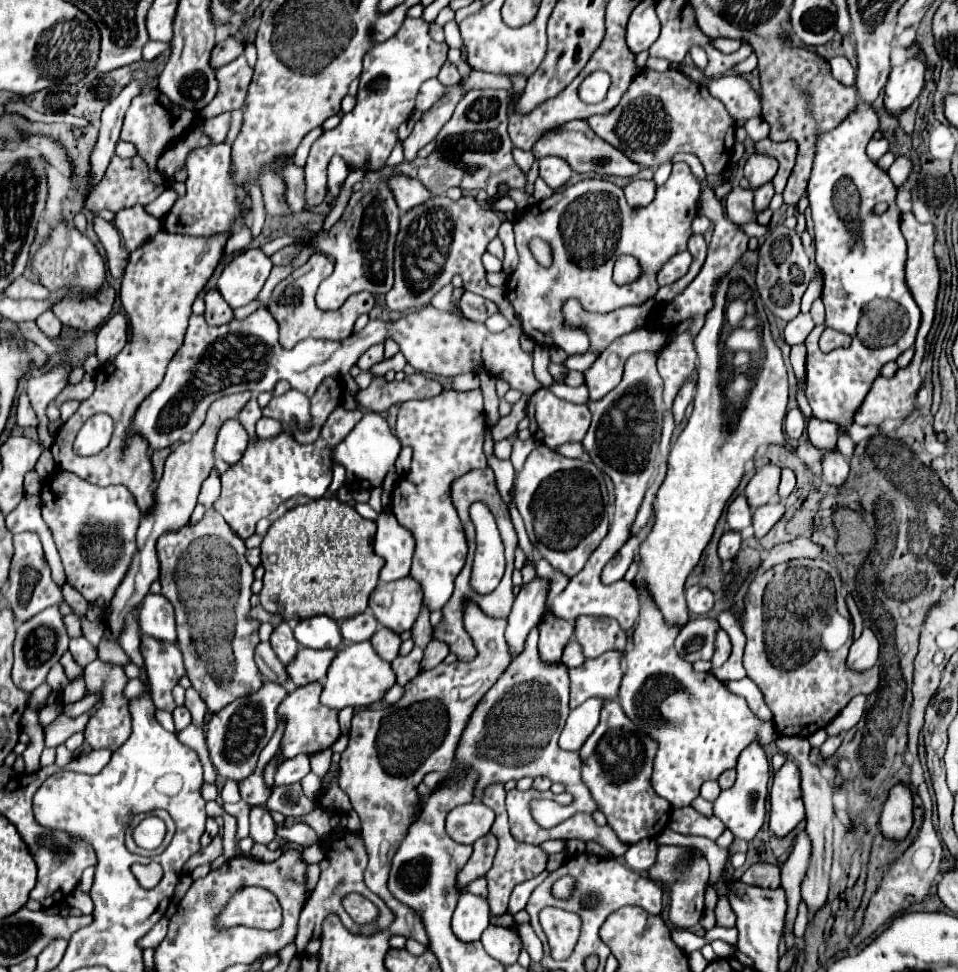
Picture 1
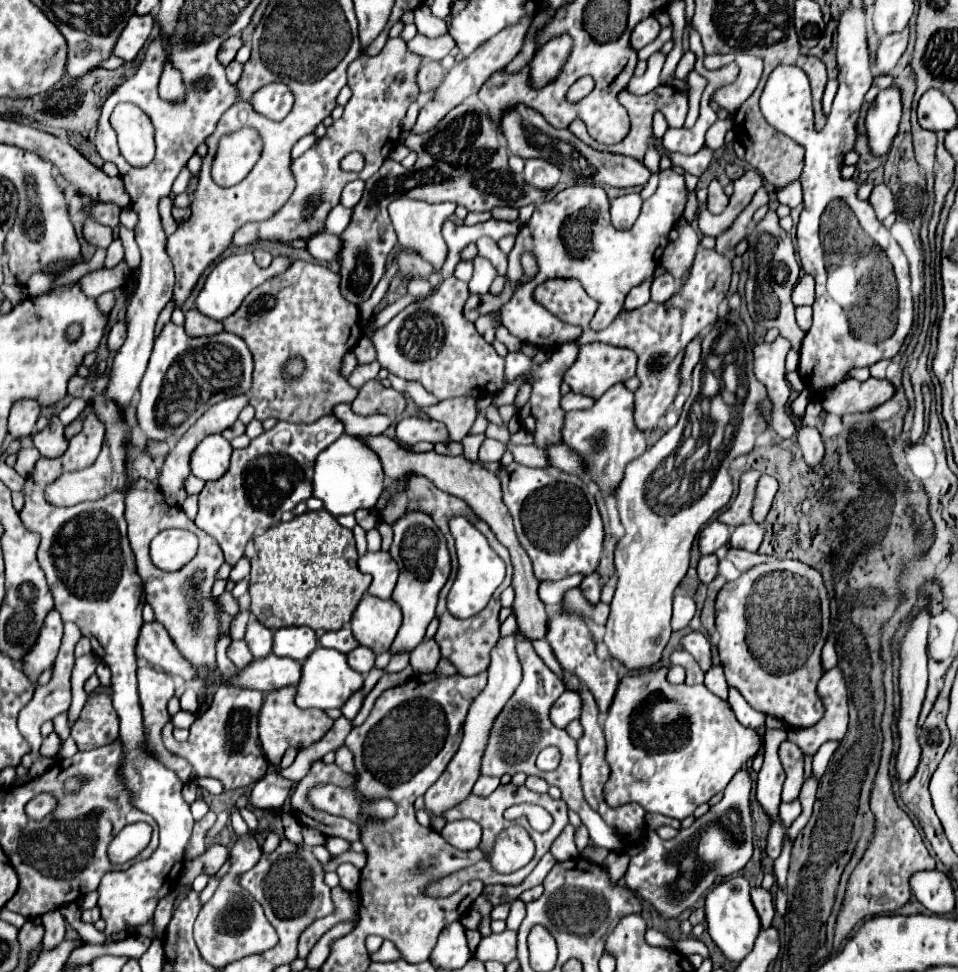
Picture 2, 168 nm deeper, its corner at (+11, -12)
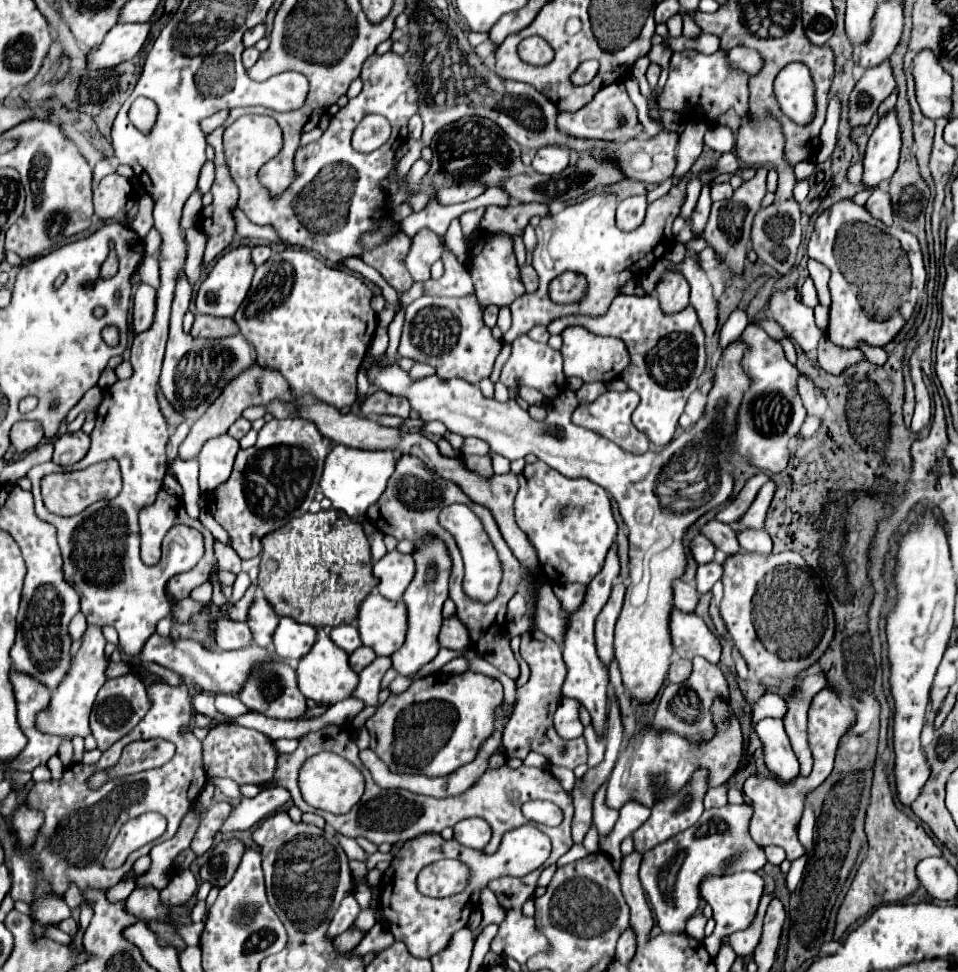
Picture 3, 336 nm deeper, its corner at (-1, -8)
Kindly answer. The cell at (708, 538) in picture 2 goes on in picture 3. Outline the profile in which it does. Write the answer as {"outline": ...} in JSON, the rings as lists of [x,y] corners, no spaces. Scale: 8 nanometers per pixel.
{"outline":[[[696,536],[692,542],[692,556],[698,564],[712,562],[716,554],[716,546],[706,538],[706,536]]]}

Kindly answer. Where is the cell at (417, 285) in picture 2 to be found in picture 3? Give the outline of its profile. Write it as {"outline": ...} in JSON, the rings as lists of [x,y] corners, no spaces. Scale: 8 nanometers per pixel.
{"outline":[[[420,230],[414,236],[410,252],[406,256],[406,266],[414,282],[426,282],[430,278],[430,266],[440,258],[440,252],[440,238],[432,230]]]}

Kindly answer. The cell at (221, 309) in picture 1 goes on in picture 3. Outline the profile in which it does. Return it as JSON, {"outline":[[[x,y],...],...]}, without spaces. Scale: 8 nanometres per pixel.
{"outline":[[[196,314],[190,334],[200,338],[224,338],[224,336],[234,336],[236,332],[238,328],[232,318],[214,318],[208,314]]]}

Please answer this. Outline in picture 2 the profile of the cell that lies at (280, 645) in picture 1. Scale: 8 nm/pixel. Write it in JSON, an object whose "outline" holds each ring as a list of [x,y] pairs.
{"outline":[[[250,618],[248,626],[246,626],[244,642],[248,644],[254,658],[262,658],[262,656],[268,656],[272,650],[272,636],[274,636],[274,632],[270,628],[266,628],[256,618]]]}

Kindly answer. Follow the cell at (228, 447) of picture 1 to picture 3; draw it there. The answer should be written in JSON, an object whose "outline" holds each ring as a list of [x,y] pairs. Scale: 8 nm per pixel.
{"outline":[[[230,434],[210,438],[202,446],[202,450],[198,454],[202,494],[212,492],[218,484],[222,484],[224,480],[230,478],[238,450],[240,450],[240,444]]]}

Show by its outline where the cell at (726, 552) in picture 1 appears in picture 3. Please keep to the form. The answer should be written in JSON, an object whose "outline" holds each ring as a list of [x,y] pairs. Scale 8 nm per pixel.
{"outline":[[[708,562],[708,564],[702,564],[698,566],[698,572],[696,572],[696,588],[700,594],[708,592],[716,580],[720,580],[722,576],[722,564],[718,562]]]}

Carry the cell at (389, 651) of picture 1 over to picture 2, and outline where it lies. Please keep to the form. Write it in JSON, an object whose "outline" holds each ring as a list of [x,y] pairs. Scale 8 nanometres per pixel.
{"outline":[[[358,646],[354,648],[352,652],[346,654],[348,658],[348,664],[360,672],[360,674],[368,674],[372,668],[374,668],[374,652],[370,652],[370,648],[364,648],[364,646]]]}

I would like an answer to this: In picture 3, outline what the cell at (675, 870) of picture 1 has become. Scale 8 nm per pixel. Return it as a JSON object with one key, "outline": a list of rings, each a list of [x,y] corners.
{"outline":[[[696,914],[688,920],[686,924],[686,934],[696,938],[696,940],[702,940],[704,938],[704,928],[706,928],[706,916],[704,914]]]}

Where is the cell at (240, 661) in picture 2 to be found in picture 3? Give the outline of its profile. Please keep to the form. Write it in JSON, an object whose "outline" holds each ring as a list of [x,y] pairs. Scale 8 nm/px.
{"outline":[[[216,620],[216,644],[220,650],[238,650],[252,644],[252,634],[246,622]]]}

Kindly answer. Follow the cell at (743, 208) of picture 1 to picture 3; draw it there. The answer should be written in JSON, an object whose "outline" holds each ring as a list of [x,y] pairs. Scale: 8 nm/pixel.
{"outline":[[[712,184],[712,200],[728,200],[734,194],[730,184]]]}

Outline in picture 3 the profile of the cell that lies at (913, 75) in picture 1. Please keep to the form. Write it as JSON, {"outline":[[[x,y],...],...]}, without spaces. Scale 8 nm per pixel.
{"outline":[[[890,110],[886,116],[880,118],[866,146],[864,184],[868,188],[876,188],[894,174],[898,166],[900,146],[900,120],[896,116],[896,110]]]}

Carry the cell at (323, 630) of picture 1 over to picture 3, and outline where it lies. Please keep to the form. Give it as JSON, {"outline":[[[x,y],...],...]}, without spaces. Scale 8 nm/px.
{"outline":[[[280,618],[280,624],[274,632],[274,650],[282,660],[296,662],[310,652],[316,638],[316,628],[308,624],[298,624],[292,618]]]}

